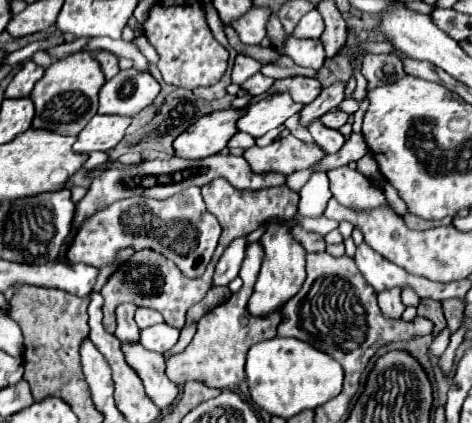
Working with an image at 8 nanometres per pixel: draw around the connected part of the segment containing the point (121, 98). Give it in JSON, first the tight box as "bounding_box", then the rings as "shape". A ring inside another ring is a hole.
{"bounding_box":[99,67,159,115],"shape":[[[135,67],[119,71],[99,91],[99,113],[137,115],[159,95],[159,83]]]}

